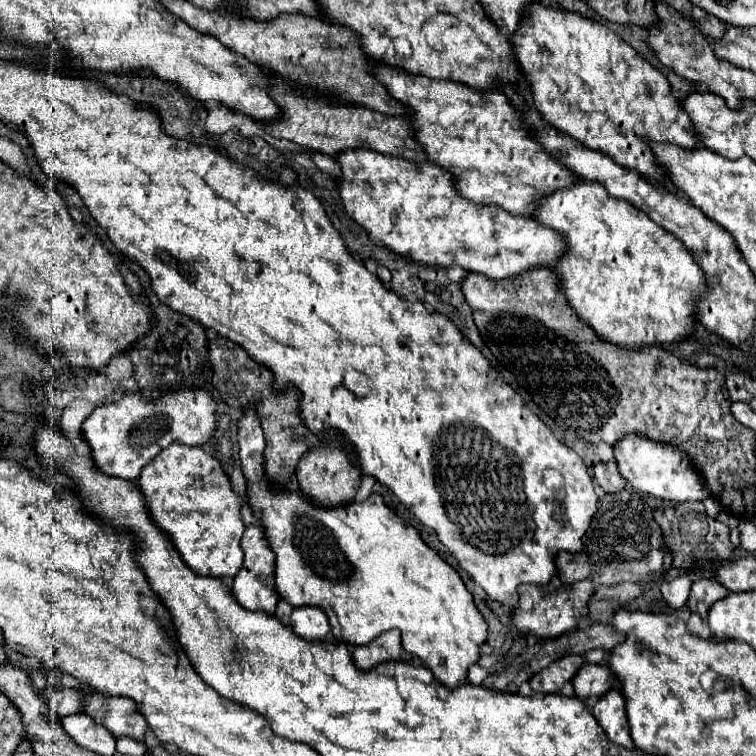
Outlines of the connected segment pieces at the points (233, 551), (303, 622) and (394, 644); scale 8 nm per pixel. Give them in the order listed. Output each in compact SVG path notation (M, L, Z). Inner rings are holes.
M173 442L163 448L143 470L139 476L139 486L147 498L147 506L153 522L165 530L181 558L187 566L199 576L235 576L239 566L243 564L243 550L239 546L239 538L243 536L243 520L241 520L241 500L233 492L233 484L225 474L221 462L201 446L185 446Z
M301 606L291 614L291 628L297 636L305 640L323 640L327 638L331 626L327 614L317 606Z
M389 630L379 634L375 640L371 640L367 646L355 646L353 658L357 668L373 668L387 660L401 660L403 646L399 638L399 630Z

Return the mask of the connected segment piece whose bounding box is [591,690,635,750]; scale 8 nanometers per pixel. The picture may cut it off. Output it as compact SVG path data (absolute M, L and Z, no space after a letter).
M611 690L611 692L603 694L603 698L599 698L597 704L593 706L591 714L595 716L595 720L599 722L599 726L605 732L605 736L613 744L619 744L627 750L635 748L631 734L629 734L629 728L627 728L625 700L623 700L623 694L619 690Z

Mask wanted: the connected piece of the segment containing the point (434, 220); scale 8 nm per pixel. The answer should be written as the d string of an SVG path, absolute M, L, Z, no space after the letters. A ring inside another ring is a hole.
M359 148L359 150L343 150L339 156L335 156L337 164L339 164L339 178L337 178L337 192L341 196L341 202L343 202L343 208L345 212L361 226L365 228L365 232L369 234L371 242L375 244L381 244L385 248L389 248L391 252L399 254L399 256L405 256L405 258L411 258L413 262L421 264L421 266L439 266L439 268L449 268L449 266L461 266L469 272L479 272L487 278L511 278L515 274L523 274L523 270L527 268L535 268L535 266L547 266L551 268L557 258L563 254L563 248L565 248L565 242L563 242L563 236L559 236L559 232L551 230L551 228L543 228L539 224L535 224L533 218L529 216L515 216L503 208L497 208L497 206L481 206L481 204L475 204L475 202L469 202L467 198L463 198L455 186L453 186L453 178L451 174L445 174L443 168L431 164L431 162L411 162L411 160L405 160L405 158L395 158L395 156L385 156L385 154L379 154L375 150L367 150L367 148Z

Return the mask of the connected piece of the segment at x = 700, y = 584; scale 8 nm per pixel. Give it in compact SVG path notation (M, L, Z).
M697 580L691 586L691 594L689 594L689 610L699 614L703 620L707 620L707 612L711 608L713 602L721 600L727 596L727 588L719 586L715 580Z

